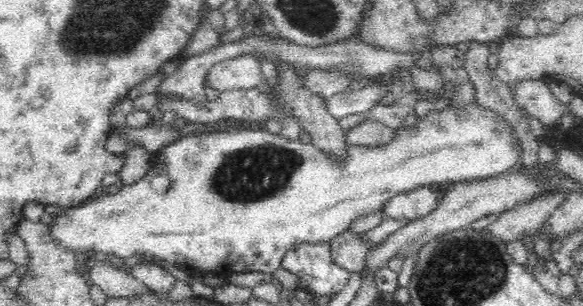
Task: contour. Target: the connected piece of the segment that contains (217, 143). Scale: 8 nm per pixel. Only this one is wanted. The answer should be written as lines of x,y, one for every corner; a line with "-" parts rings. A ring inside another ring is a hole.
476,102
466,104
466,106
454,106
441,111
431,110
425,117
419,118
418,122
409,129
396,129
394,140
382,146
352,146
346,144
345,158
333,160
323,150
320,150
312,143
302,143
299,140
288,140
281,134
275,135
262,127
230,127
229,129
218,129
217,131
202,131
201,133
190,133
176,139
172,144
156,151
152,154
149,174
142,176
138,182
123,186
115,194
104,194
95,200
86,201
77,207
65,207
54,215
54,224
50,226
51,237
54,242
61,244
62,248
67,248
81,258
81,261
89,263
93,261
93,252
102,252
106,256
117,256
118,258
130,258
130,256
141,256
144,258
155,259
163,265
172,264
179,269
183,269
188,275
200,274
200,272
210,272
218,278
227,279
232,273
238,272
263,272
273,273
281,267
282,258
288,250
292,250
296,244
303,242
331,242
332,238
349,230
350,225
355,219
366,216
370,212
378,212
384,203
397,194
414,190
415,188
439,184
444,186
450,183
464,182
466,180
484,179
509,172
520,164
522,149
520,140
515,136
516,132
496,111
484,108
-
154,176
168,176
168,189
166,192
158,193
154,188

